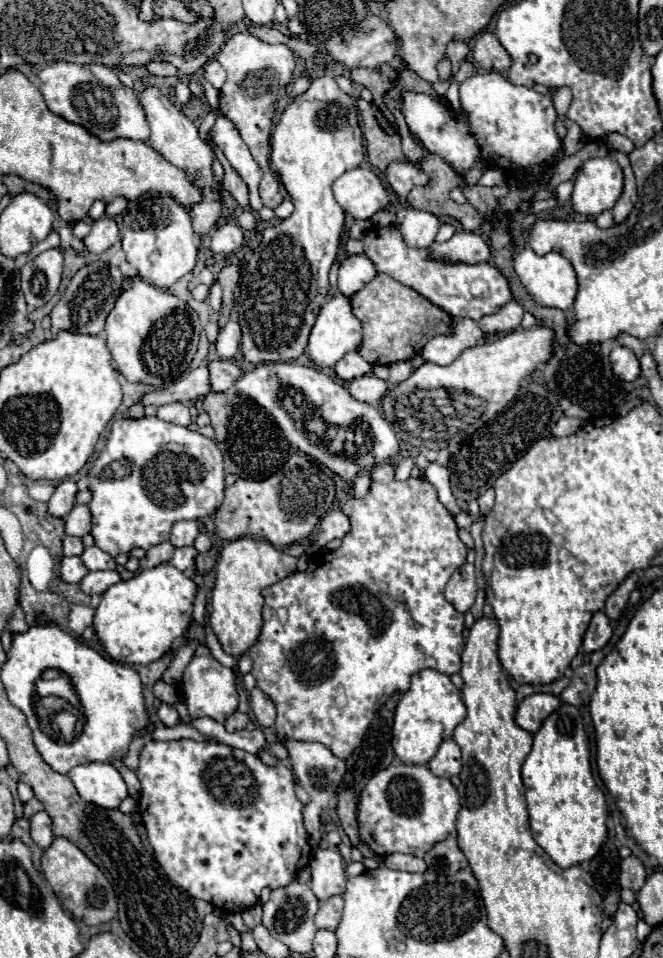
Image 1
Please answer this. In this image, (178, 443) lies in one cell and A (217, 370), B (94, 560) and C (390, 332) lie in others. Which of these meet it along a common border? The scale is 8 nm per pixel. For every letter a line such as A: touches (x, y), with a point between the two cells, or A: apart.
A: apart
B: touches (103, 551)
C: apart

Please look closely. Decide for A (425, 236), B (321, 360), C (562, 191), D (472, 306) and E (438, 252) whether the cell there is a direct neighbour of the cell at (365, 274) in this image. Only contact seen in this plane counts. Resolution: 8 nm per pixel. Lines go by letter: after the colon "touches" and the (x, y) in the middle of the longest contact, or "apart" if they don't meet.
A: apart
B: touches (343, 293)
C: apart
D: touches (371, 261)
E: apart

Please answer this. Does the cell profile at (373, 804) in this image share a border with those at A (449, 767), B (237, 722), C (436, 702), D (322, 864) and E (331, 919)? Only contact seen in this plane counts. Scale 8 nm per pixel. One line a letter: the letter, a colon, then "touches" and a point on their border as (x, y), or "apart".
A: touches (436, 775)
B: apart
C: touches (410, 764)
D: apart
E: apart

